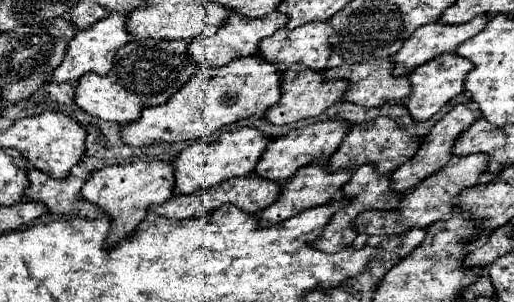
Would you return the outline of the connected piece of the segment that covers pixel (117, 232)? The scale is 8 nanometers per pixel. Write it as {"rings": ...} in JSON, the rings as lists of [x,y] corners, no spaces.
{"rings":[[[139,161],[139,163],[127,163],[127,165],[111,165],[111,167],[93,171],[93,175],[81,187],[81,195],[85,201],[91,201],[93,205],[101,207],[111,217],[111,229],[103,245],[111,249],[121,239],[131,235],[147,215],[147,209],[151,205],[163,203],[173,195],[173,183],[175,183],[173,165],[163,161],[149,161],[149,163]]]}

